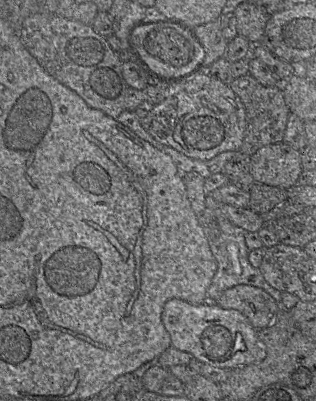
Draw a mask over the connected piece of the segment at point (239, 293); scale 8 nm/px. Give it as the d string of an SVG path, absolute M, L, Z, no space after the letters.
M240 284L229 288L225 290L215 301L208 302L214 302L223 309L234 309L239 311L246 317L255 330L269 326L275 319L280 308L282 308L279 303L277 303L261 288L245 284Z

